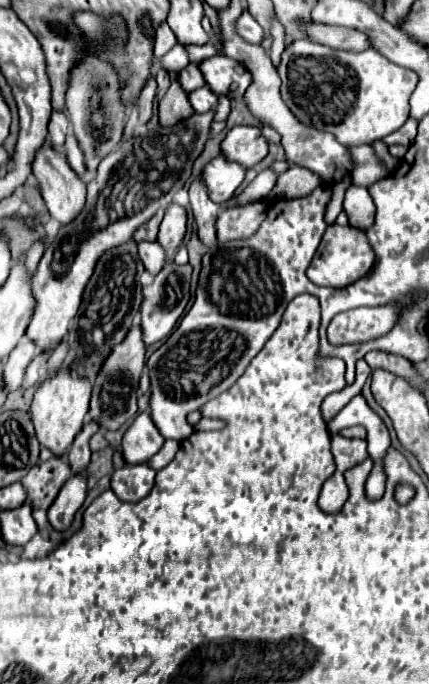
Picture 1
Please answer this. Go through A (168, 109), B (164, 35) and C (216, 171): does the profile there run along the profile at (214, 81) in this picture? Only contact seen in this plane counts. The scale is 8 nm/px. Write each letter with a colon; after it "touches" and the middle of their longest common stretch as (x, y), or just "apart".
A: apart
B: apart
C: apart

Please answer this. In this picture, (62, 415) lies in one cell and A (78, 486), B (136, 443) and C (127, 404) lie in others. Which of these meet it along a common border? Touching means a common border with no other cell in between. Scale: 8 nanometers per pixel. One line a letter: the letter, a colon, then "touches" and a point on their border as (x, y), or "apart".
A: apart
B: apart
C: touches (89, 401)

